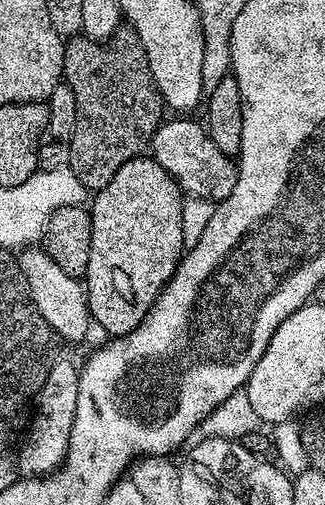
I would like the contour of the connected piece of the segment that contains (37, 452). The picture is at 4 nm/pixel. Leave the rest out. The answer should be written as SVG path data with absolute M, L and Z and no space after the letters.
M58 359L50 367L50 375L46 375L46 383L34 401L34 416L19 446L18 469L21 474L43 477L55 473L64 464L70 447L70 427L74 427L74 411L78 407L79 378L77 362Z

